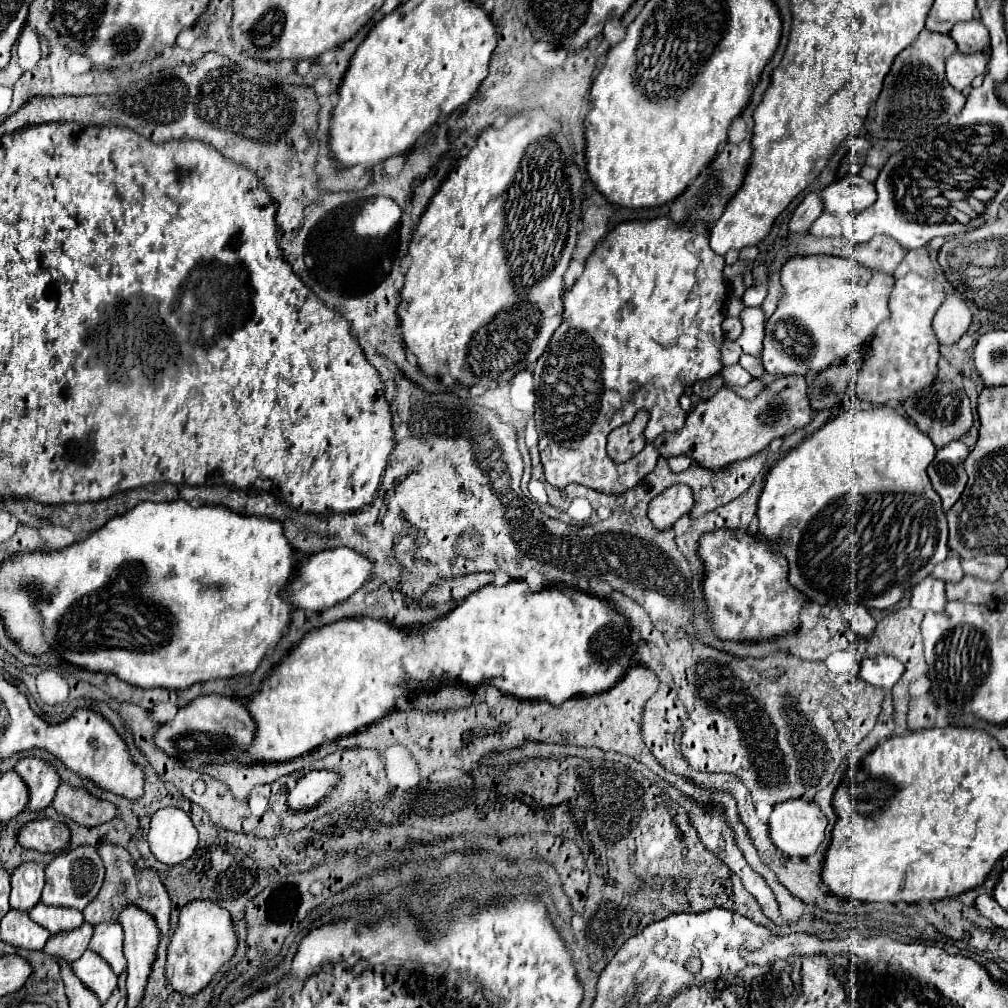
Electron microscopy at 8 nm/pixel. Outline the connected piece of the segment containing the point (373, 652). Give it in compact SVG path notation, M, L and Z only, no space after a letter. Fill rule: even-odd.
M509 580L503 586L487 584L487 586L471 592L465 600L461 600L461 604L455 610L451 610L445 618L439 618L427 626L421 626L417 632L399 630L399 628L391 626L389 622L373 620L373 618L337 620L329 626L321 626L321 630L313 630L313 634L305 634L305 638L301 638L301 642L297 642L293 652L289 652L289 658L285 658L285 662L281 662L281 666L277 666L277 670L273 670L273 674L269 674L269 678L265 678L265 686L261 686L261 690L257 690L257 694L253 694L253 698L245 700L245 708L249 710L249 714L257 726L257 734L245 754L259 762L285 762L285 760L299 758L299 756L311 752L313 748L321 746L323 742L331 742L341 736L359 732L365 726L371 726L373 722L381 720L387 712L391 712L395 708L397 698L401 698L401 696L411 698L419 690L435 690L445 680L455 680L469 688L477 688L481 684L493 684L497 690L501 690L505 694L511 694L511 696L517 696L523 700L547 700L551 704L561 704L573 696L593 696L597 692L607 692L625 676L625 672L633 664L635 644L631 642L629 634L631 634L631 626L629 626L627 618L619 610L615 610L605 598L599 598L595 594L581 592L577 588L563 586L563 584L547 586L541 592L533 592L525 580Z

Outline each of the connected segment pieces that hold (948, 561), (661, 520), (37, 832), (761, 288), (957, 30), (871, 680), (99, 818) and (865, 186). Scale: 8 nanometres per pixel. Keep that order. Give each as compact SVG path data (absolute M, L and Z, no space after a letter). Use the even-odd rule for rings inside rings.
M949 554L945 558L945 562L939 562L931 576L935 578L943 578L945 582L959 582L963 578L963 568L961 568L961 558L957 558L955 554Z
M685 484L671 486L655 496L649 504L649 520L655 528L671 528L677 518L691 512L693 508L693 492Z
M33 820L25 824L19 832L19 844L39 852L57 852L69 846L71 832L63 822L57 820Z
M767 282L759 284L759 286L751 286L745 296L743 296L743 304L745 306L761 306L761 302L767 296Z
M981 20L961 22L953 26L951 38L957 42L957 48L963 52L969 52L969 46L977 46L979 50L983 50L983 46L989 44L989 32Z
M875 656L875 658L863 658L861 662L861 678L867 684L891 688L897 678L901 678L905 666L901 660L891 656Z
M61 782L51 806L59 814L63 814L69 820L73 820L77 824L83 824L83 826L103 824L117 814L117 808L111 802L97 800L89 792L67 786L65 782Z
M849 174L839 182L833 182L821 192L823 212L845 216L849 212L859 214L877 200L875 184L859 174Z

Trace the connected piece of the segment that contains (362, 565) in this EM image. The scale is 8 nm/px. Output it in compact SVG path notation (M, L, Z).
M335 548L335 550L323 550L313 556L309 556L291 576L283 590L283 598L293 604L295 608L301 610L311 610L311 612L321 612L325 608L331 608L335 604L345 602L373 572L371 562L351 550L351 548Z

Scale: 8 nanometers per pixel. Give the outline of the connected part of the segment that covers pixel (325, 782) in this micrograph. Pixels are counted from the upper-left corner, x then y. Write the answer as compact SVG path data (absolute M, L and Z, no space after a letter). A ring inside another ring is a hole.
M311 770L303 774L295 788L287 792L287 806L291 812L307 810L313 804L317 804L335 784L339 782L339 776L329 770Z

